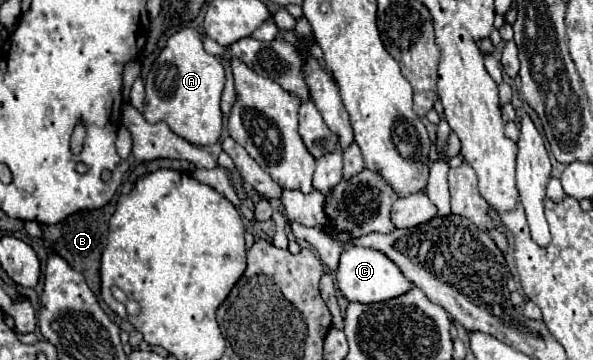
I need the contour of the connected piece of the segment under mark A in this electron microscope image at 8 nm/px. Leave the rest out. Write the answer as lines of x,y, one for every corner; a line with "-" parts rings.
183,27
167,39
145,77
143,117
149,123
165,121
173,133
193,145
213,145
221,137
223,113
219,109
219,101
223,85
225,69
221,59
203,49
197,29

